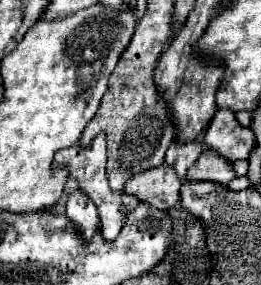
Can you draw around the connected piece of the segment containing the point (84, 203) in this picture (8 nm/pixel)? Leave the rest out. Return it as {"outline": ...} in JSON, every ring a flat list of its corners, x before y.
{"outline":[[76,190,68,198,66,216,70,218,70,222,82,236,82,240,88,244,98,228,98,212,94,210,94,202,90,202,90,198,86,198,86,194]]}

